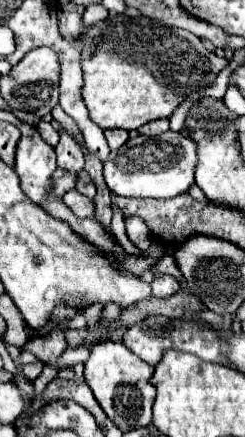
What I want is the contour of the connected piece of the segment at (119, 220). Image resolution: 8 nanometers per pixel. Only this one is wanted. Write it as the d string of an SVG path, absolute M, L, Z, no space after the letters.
M112 205L112 211L114 211L114 215L112 215L112 233L116 235L116 239L118 239L118 243L128 251L128 253L134 253L134 255L138 255L140 251L130 243L130 239L126 237L126 231L124 231L124 215L120 213L120 209L116 209L116 205Z

